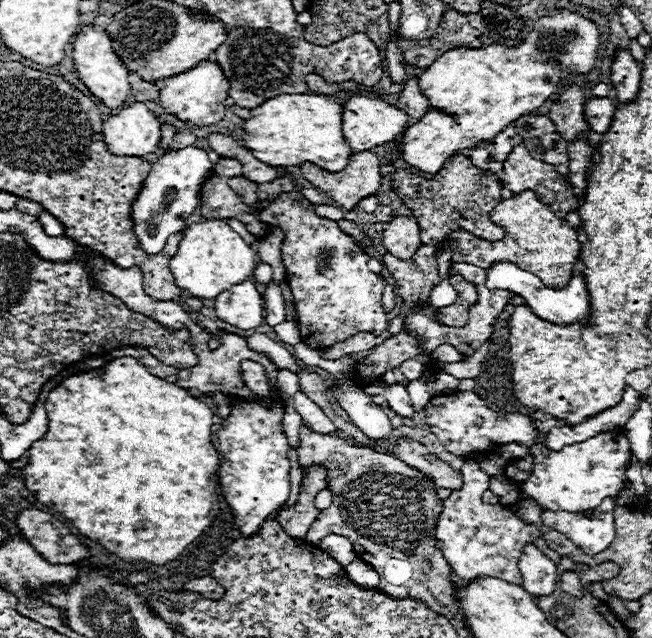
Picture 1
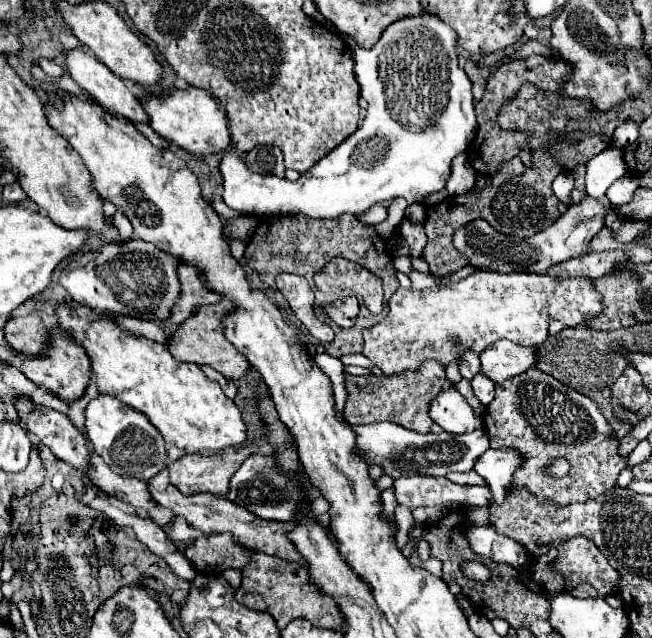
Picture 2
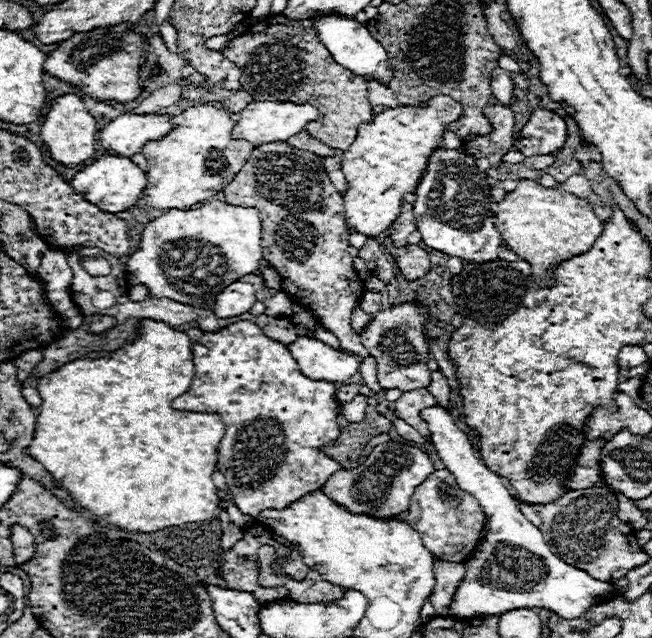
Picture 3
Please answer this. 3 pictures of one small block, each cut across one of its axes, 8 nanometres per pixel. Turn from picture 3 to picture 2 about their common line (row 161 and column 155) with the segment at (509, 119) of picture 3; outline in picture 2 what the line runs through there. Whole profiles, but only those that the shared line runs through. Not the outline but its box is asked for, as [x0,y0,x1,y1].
[148,484,302,562]

